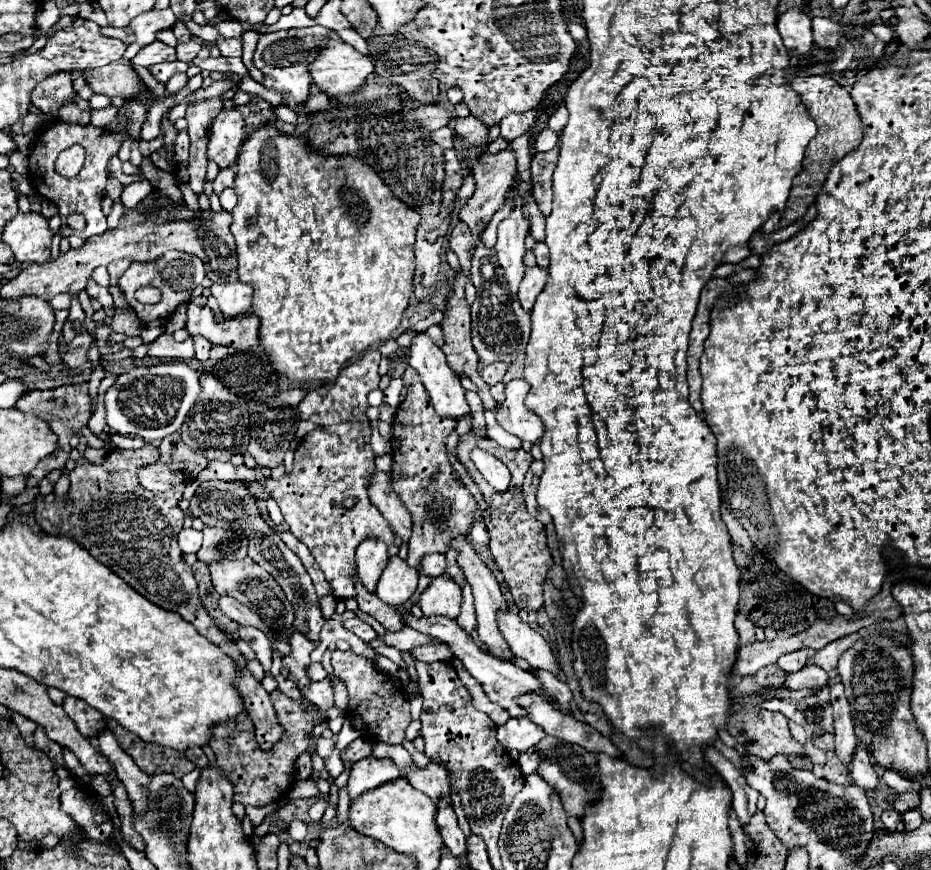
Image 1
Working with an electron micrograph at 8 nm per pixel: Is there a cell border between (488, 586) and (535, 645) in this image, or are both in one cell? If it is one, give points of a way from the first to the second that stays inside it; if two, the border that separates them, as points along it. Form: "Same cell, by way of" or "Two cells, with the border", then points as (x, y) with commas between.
Two cells, with the border (512, 609), (499, 612), (497, 618), (499, 630), (514, 655)

